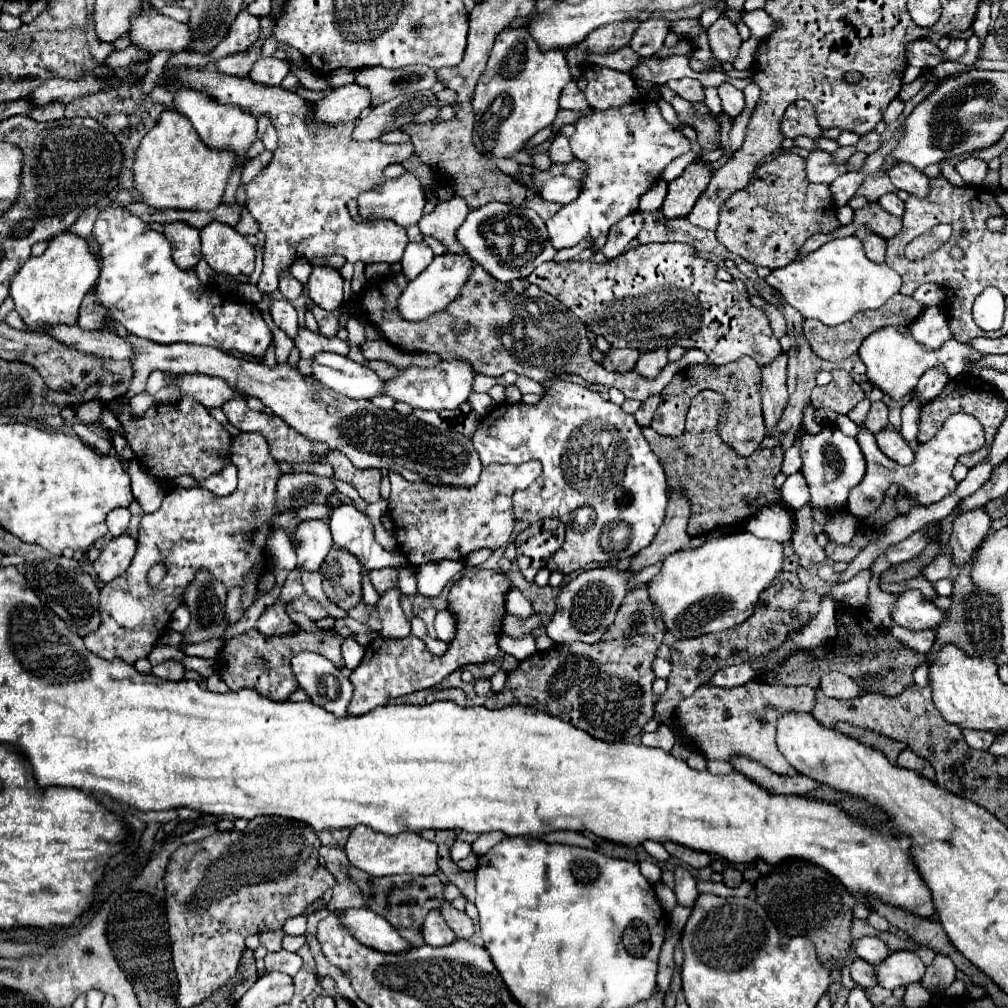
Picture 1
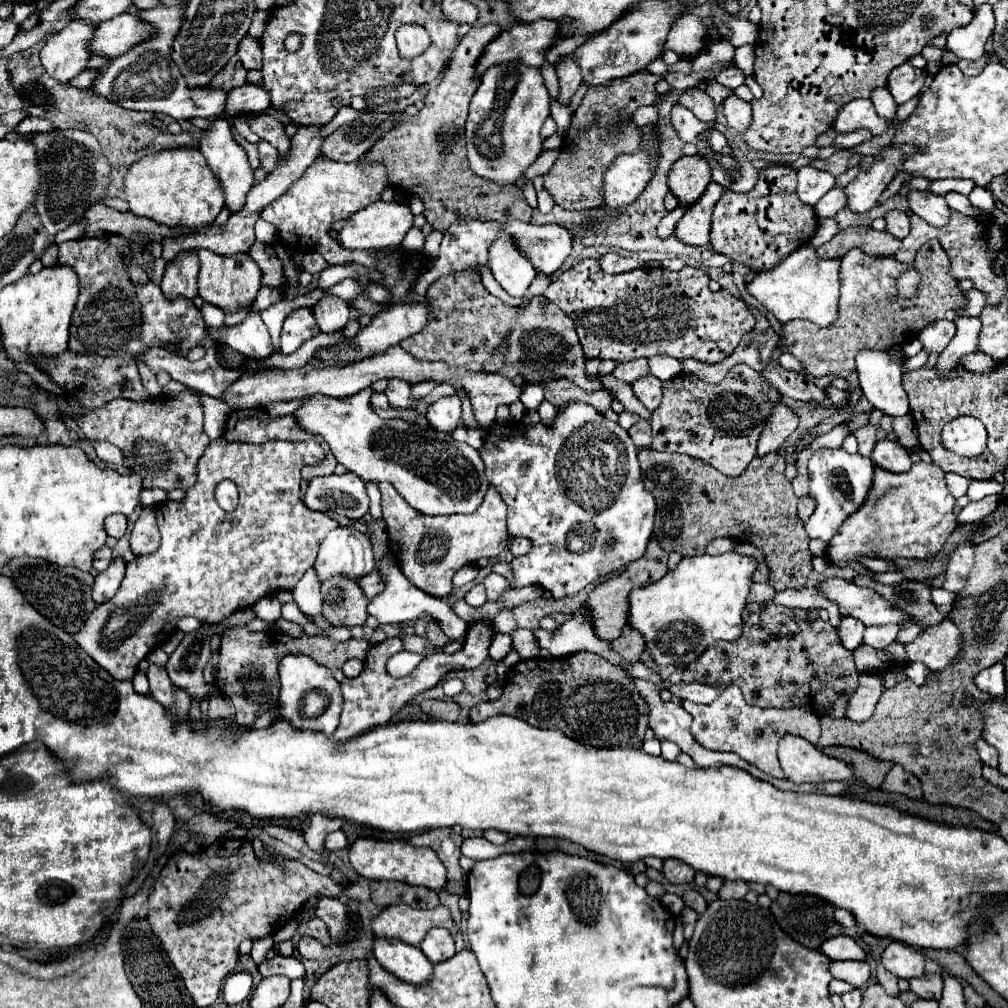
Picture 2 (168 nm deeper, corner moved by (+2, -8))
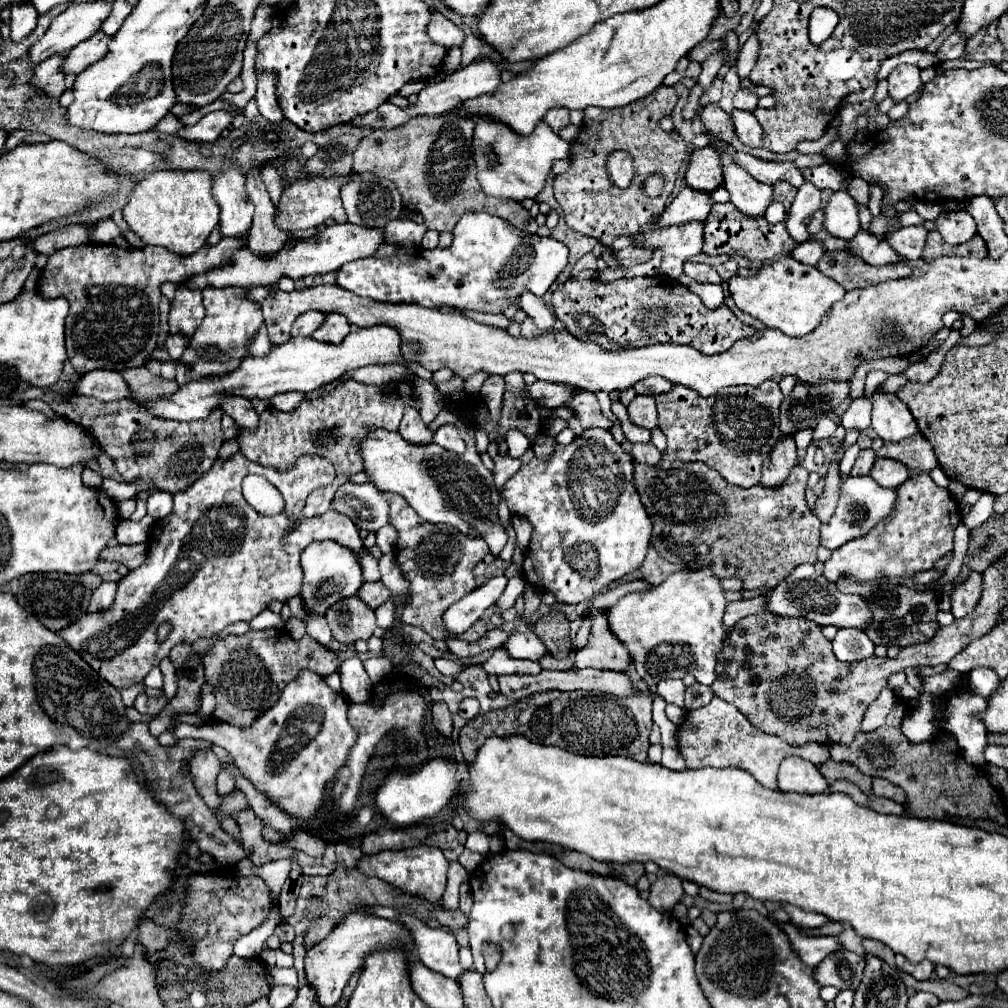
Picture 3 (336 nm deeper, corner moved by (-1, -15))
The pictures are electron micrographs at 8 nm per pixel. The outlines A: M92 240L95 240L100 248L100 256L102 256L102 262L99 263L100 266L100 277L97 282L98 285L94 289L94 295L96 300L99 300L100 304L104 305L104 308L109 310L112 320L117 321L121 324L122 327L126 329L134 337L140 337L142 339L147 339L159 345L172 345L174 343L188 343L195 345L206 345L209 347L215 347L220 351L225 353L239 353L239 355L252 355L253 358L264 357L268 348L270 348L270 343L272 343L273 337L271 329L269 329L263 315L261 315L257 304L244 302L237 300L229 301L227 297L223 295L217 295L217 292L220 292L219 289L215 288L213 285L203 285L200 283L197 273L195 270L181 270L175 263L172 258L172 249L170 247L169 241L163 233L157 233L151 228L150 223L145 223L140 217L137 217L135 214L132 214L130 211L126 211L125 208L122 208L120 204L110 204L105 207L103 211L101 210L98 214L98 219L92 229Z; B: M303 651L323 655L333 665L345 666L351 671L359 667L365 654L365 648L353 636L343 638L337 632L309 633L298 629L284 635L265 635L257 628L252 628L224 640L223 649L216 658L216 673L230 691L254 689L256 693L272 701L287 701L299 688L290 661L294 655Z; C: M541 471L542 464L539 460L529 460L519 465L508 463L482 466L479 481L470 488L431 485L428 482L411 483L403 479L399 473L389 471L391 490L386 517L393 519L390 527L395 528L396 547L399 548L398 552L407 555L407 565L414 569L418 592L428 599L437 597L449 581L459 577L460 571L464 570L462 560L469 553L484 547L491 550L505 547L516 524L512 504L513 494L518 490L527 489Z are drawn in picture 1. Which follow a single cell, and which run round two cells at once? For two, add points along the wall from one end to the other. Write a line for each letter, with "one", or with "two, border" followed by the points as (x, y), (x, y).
A: one
B: two, border (344, 638), (340, 646), (344, 665)
C: two, border (461, 561), (444, 559), (438, 562), (424, 562), (411, 567)

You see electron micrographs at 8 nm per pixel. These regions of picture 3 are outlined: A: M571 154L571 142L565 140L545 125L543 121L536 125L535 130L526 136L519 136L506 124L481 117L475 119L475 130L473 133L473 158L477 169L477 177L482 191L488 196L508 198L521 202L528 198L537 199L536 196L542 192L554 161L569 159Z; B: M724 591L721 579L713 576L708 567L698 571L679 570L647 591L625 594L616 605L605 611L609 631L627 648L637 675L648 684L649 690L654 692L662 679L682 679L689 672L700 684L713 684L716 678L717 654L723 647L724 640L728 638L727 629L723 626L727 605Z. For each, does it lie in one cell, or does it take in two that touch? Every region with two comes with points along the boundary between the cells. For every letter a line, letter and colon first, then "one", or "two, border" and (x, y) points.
A: one
B: one

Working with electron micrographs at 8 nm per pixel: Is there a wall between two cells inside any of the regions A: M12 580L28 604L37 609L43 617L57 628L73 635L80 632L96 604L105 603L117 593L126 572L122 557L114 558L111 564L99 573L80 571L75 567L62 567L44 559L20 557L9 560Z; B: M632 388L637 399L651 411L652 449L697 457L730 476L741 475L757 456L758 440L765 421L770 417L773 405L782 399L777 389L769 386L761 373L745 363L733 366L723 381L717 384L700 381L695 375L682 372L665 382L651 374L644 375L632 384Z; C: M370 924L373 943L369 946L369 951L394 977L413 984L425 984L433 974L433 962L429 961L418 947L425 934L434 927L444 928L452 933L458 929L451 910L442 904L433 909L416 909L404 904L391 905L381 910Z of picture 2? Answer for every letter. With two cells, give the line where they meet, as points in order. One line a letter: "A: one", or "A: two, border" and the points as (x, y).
A: two, border (95, 573), (91, 587), (91, 598), (95, 604)
B: two, border (662, 382), (661, 398), (659, 404), (652, 412)
C: two, border (373, 937), (386, 936), (397, 938), (417, 947)

